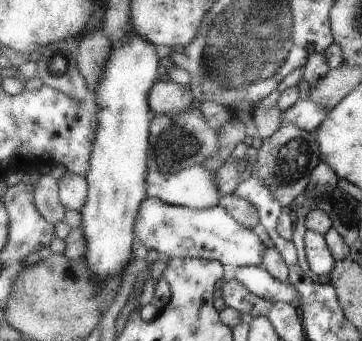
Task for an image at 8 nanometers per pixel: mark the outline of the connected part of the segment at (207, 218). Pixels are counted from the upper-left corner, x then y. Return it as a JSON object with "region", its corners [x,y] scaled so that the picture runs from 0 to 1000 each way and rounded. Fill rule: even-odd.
{"region":[[[406,578],[378,622],[376,692],[409,736],[431,733],[445,754],[550,757],[646,783],[715,786],[738,721],[721,698],[649,639],[619,607],[533,613],[472,601],[439,581]]]}

